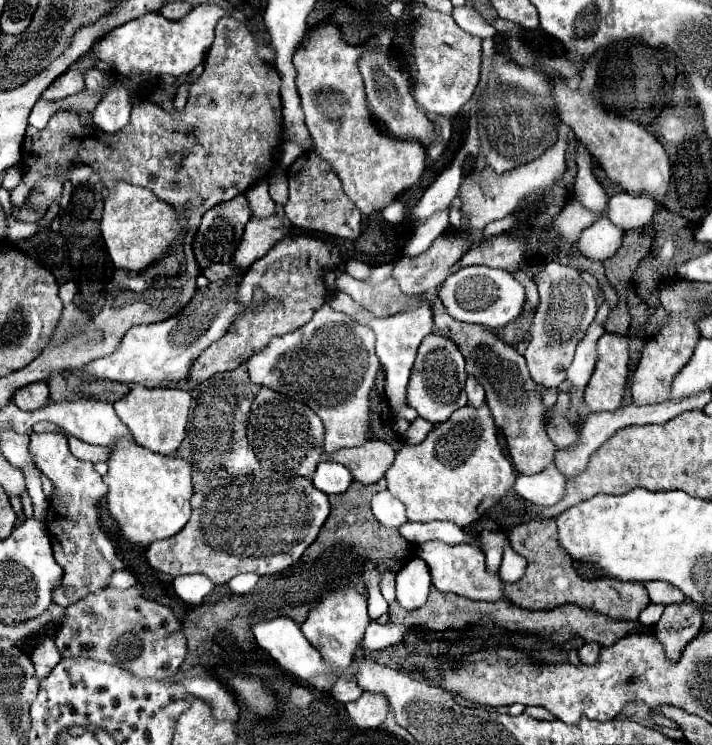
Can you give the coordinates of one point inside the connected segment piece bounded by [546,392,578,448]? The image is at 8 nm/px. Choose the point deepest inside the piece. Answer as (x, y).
(562, 433)

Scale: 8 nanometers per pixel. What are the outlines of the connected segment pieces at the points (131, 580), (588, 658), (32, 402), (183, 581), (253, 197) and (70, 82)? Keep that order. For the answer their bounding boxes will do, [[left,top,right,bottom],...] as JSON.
[[108,570,136,590],[578,642,602,664],[12,382,50,410],[172,574,214,606],[246,180,276,218],[42,54,96,102]]

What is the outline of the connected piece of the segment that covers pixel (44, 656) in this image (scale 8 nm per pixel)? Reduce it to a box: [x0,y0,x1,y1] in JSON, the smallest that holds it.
[32,638,62,680]

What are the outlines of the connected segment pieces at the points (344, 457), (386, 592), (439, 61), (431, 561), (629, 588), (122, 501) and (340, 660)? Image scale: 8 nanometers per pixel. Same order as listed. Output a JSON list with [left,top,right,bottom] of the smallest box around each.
[[328,440,394,484],[380,571,396,603],[412,8,482,116],[418,540,506,602],[506,518,650,620],[104,442,194,548],[302,590,368,666]]

